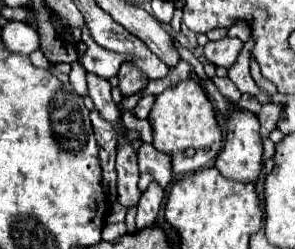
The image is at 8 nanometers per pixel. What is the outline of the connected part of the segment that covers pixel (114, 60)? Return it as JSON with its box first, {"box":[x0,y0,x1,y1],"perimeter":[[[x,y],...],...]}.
{"box":[80,36,128,78],"perimeter":[[[86,36],[86,52],[80,58],[80,64],[84,66],[86,72],[96,72],[102,78],[112,78],[116,76],[118,68],[122,62],[128,62],[128,56],[116,54],[116,52],[108,52],[106,48],[100,48],[92,36]]]}

